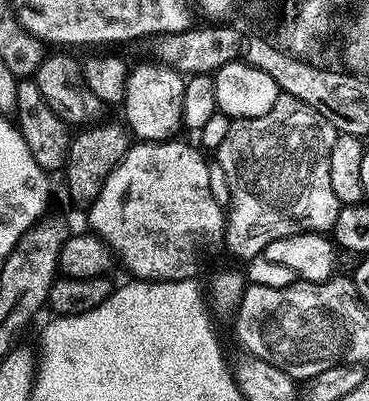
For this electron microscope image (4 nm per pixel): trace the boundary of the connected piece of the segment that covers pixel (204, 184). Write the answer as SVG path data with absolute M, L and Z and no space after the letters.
M134 142L107 177L97 200L87 209L92 233L105 243L116 262L121 262L137 281L192 279L208 261L209 254L222 246L225 237L227 215L213 196L213 183L209 180L209 167L200 155L202 152L189 143L177 142Z

